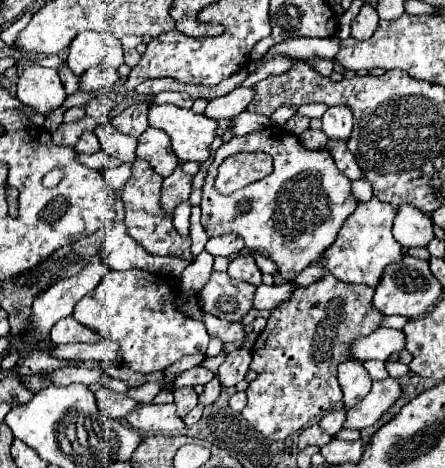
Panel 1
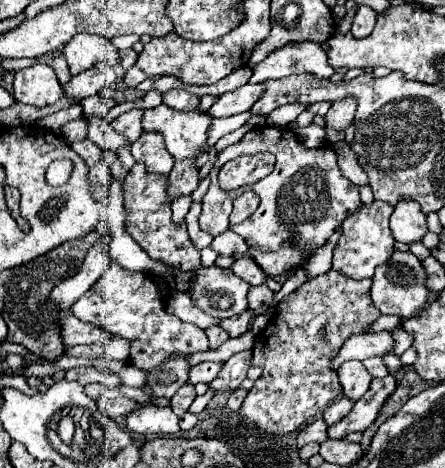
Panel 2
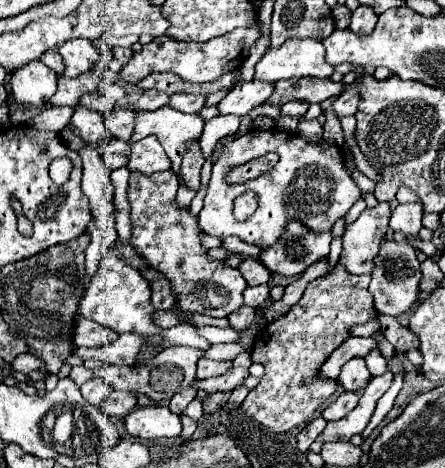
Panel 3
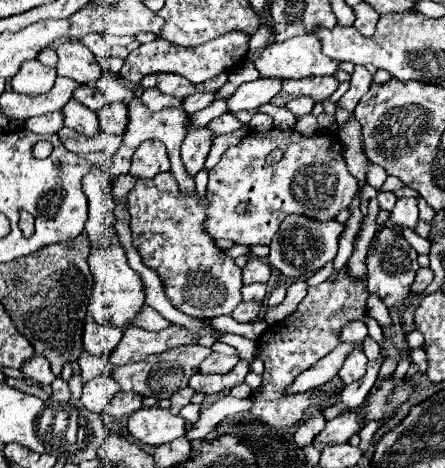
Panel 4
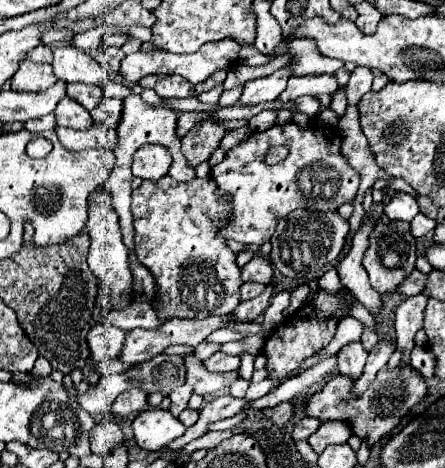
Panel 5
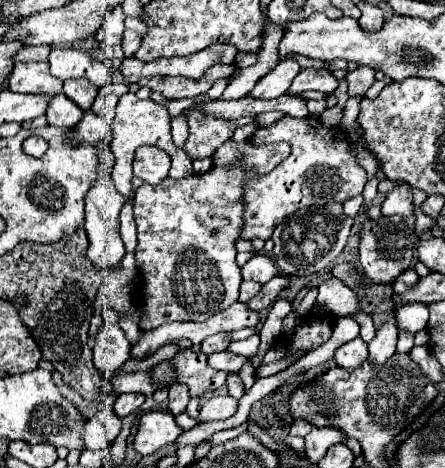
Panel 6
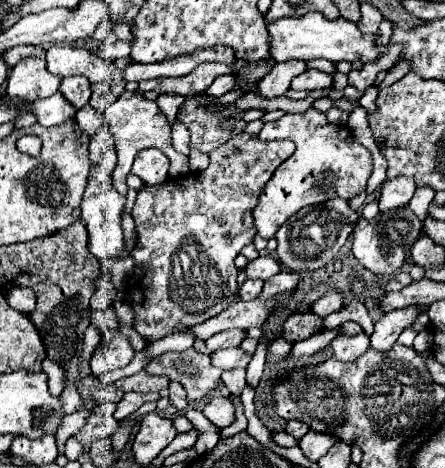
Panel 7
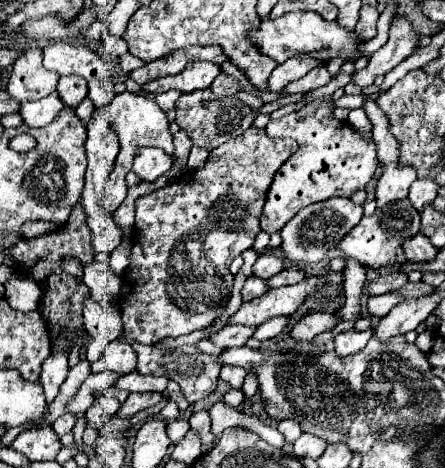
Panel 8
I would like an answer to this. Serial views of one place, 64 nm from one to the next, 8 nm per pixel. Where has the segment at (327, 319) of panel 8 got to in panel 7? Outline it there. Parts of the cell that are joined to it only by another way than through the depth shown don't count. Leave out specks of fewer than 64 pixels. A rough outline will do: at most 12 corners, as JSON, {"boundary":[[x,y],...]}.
{"boundary":[[292,314],[284,324],[284,340],[300,342],[324,330],[324,318]]}

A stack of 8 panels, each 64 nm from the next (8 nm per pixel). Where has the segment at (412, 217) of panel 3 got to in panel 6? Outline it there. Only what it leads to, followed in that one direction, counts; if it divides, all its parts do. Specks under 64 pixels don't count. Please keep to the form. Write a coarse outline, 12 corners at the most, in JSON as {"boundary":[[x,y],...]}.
{"boundary":[[394,186],[382,202],[382,214],[410,216],[412,186]]}

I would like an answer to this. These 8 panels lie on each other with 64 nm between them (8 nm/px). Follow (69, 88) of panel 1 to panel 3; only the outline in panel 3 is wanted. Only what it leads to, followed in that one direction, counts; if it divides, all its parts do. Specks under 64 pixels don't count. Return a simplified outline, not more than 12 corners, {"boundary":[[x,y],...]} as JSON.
{"boundary":[[56,50],[40,56],[48,68],[62,76],[64,64]]}

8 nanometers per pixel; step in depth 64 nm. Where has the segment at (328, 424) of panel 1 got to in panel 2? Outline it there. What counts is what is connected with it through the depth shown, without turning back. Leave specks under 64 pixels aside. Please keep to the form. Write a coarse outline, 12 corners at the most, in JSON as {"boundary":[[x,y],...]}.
{"boundary":[[348,398],[332,402],[324,412],[326,424],[340,422],[352,410]]}

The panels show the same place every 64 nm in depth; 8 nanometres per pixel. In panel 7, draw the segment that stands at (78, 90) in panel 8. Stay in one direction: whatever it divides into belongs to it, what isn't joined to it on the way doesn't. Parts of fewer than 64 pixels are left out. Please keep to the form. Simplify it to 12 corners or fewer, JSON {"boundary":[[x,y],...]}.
{"boundary":[[84,76],[60,82],[60,94],[74,106],[88,104],[92,90]]}

